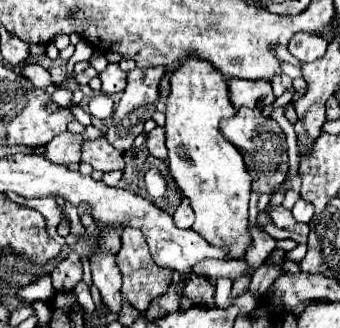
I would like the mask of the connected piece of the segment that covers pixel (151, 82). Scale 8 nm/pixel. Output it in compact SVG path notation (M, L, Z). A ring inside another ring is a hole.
M135 67L133 71L127 73L127 89L121 97L121 101L117 103L115 111L113 111L113 125L109 127L109 131L105 133L107 141L119 149L119 151L129 151L133 147L133 141L139 133L143 133L143 123L147 119L151 119L153 111L155 111L155 103L159 99L159 81L163 77L165 69L163 67L149 67L149 69L139 69Z

